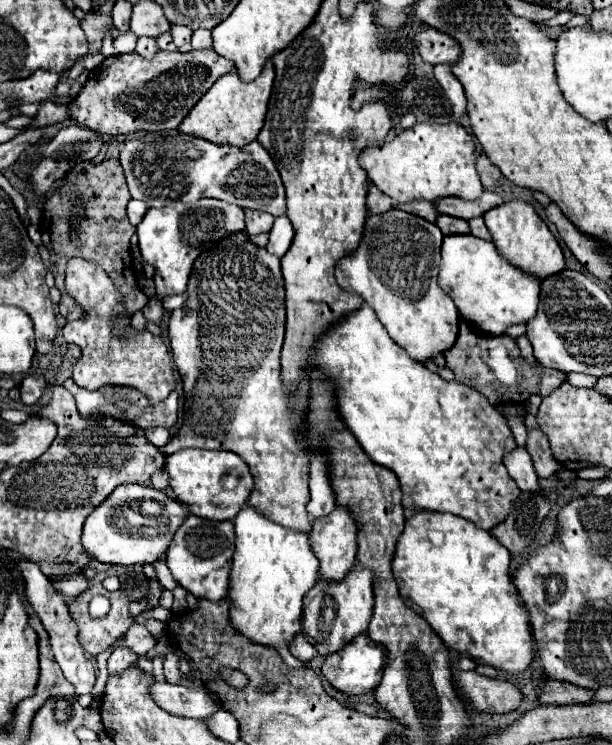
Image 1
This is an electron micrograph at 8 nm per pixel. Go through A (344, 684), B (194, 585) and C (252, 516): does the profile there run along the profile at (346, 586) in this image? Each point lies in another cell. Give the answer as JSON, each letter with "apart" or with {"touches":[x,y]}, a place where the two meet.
{"A":{"touches":[346,643]},"B":"apart","C":{"touches":[302,605]}}

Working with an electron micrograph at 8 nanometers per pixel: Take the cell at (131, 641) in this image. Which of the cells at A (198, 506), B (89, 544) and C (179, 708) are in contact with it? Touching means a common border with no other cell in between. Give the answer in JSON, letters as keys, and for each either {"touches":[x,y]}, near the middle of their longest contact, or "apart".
{"A":"apart","B":"apart","C":"apart"}

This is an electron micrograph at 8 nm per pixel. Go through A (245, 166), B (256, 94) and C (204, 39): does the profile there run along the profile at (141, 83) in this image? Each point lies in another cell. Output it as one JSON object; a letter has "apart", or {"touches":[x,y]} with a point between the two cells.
{"A":{"touches":[146,132]},"B":{"touches":[203,95]},"C":{"touches":[202,49]}}

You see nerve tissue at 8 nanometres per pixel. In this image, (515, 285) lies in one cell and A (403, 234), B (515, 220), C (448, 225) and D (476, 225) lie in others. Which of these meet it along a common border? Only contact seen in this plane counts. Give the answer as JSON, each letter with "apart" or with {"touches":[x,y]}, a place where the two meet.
{"A":{"touches":[441,287]},"B":{"touches":[514,264]},"C":{"touches":[457,233]},"D":{"touches":[480,237]}}

